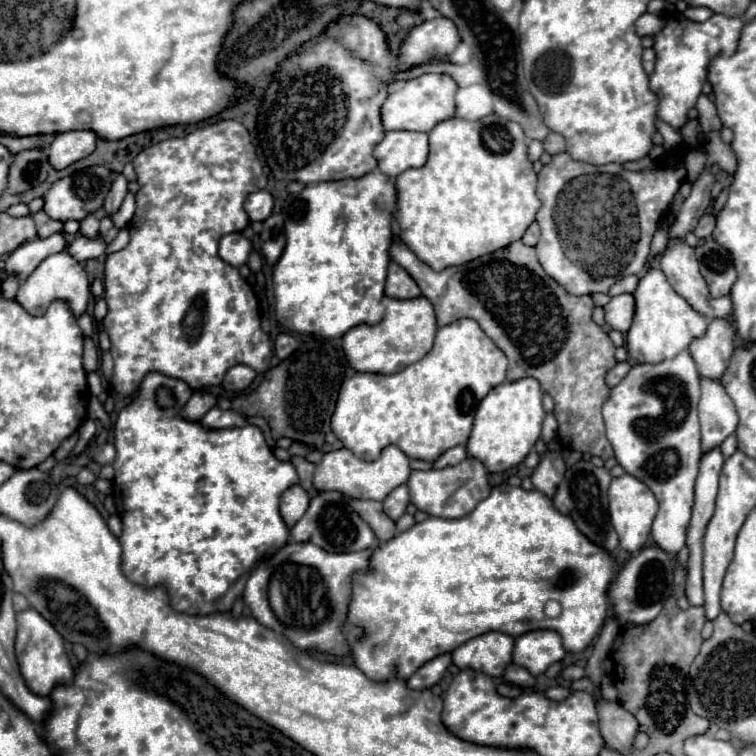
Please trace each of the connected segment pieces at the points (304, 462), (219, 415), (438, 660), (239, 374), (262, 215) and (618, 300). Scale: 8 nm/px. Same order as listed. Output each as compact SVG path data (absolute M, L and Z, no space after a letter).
M292 457L290 459L292 465L296 467L298 471L298 477L300 477L300 485L310 493L310 497L318 495L318 491L312 487L312 475L314 475L314 463L310 463L308 459L304 457Z
M212 407L202 419L200 419L204 429L226 429L226 427L242 427L244 417L240 417L234 411L222 411L218 407Z
M444 653L440 657L434 657L432 661L428 661L426 665L422 665L422 669L418 669L408 681L408 689L412 691L424 691L424 689L432 689L436 683L440 683L440 679L444 677L444 673L448 671L448 667L452 665L452 655Z
M236 365L236 367L228 369L222 387L224 387L226 391L230 391L230 393L240 393L240 391L244 391L246 387L252 385L254 377L256 377L256 371L254 371L254 369L246 367L246 365Z
M258 191L258 193L252 193L246 203L244 203L244 209L250 217L250 221L264 221L272 215L272 195L268 191Z
M616 295L610 299L608 305L604 305L606 323L622 333L630 329L634 321L634 313L636 313L636 301L632 295Z

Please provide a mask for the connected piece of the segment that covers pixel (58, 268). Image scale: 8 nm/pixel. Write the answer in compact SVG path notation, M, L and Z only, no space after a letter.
M66 251L50 255L46 261L42 261L36 271L20 285L20 291L16 295L16 301L30 313L30 315L44 315L46 309L50 307L50 303L54 301L64 301L68 303L70 311L80 317L86 311L88 305L88 297L90 297L90 281L86 271L82 269L82 265L78 261L74 261L74 257L70 257Z

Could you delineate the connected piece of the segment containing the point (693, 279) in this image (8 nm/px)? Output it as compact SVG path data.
M670 241L666 245L666 251L664 255L660 257L660 269L664 271L664 275L668 277L670 285L690 303L692 309L696 309L700 315L708 317L708 319L716 319L716 317L722 317L730 323L734 323L734 313L732 313L732 301L728 295L724 297L712 297L710 295L710 289L704 281L704 277L700 275L700 267L698 267L698 261L694 257L694 249L686 245L686 241Z

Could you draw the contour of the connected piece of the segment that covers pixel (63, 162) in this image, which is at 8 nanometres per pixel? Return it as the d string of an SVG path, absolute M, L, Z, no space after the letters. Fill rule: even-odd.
M66 131L58 133L48 149L50 165L54 169L66 169L68 165L88 157L96 149L98 135L94 131Z

